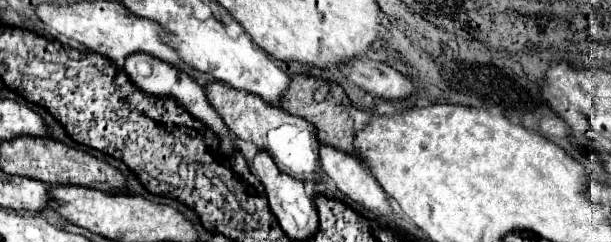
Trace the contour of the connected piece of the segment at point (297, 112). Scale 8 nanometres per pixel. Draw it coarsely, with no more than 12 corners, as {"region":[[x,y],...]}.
{"region":[[290,76],[282,110],[356,154],[350,100],[336,82]]}

